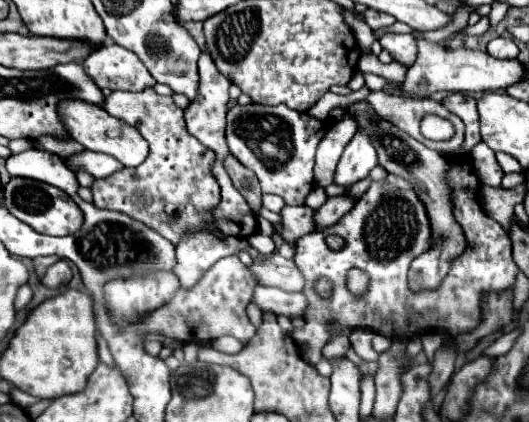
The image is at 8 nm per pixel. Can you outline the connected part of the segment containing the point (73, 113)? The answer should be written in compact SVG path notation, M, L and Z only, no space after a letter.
M62 100L58 104L58 114L60 114L60 122L64 124L70 138L80 142L88 150L110 154L128 168L140 166L144 162L144 158L148 156L148 144L138 134L138 130L128 126L126 122L122 122L118 118L112 118L106 110L102 110L96 104L82 102L82 100Z

